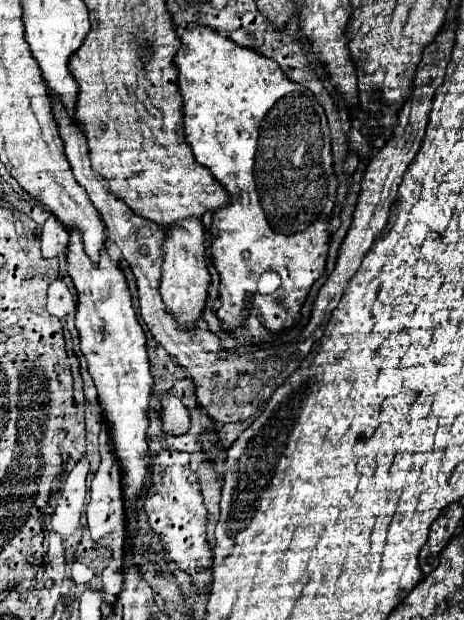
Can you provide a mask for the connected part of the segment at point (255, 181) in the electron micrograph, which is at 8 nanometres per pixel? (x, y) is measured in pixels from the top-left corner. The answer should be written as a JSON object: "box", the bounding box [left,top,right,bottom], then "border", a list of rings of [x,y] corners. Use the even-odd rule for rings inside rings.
{"box":[175,24,337,344],"border":[[[199,24],[187,26],[187,30],[181,36],[181,48],[175,56],[175,64],[179,70],[179,90],[183,96],[183,122],[185,122],[185,140],[191,146],[191,152],[197,160],[197,164],[205,166],[211,170],[213,176],[225,186],[229,192],[229,206],[219,208],[213,212],[213,224],[207,228],[211,234],[211,262],[219,272],[219,300],[221,306],[217,308],[215,316],[221,320],[221,328],[235,336],[241,344],[263,344],[269,334],[277,334],[283,328],[291,328],[299,318],[301,318],[301,306],[315,284],[325,274],[325,262],[327,262],[327,252],[329,252],[329,220],[333,214],[333,208],[337,204],[337,176],[333,170],[333,156],[331,156],[331,138],[329,138],[329,126],[325,112],[321,104],[315,100],[313,92],[309,92],[305,86],[291,82],[279,68],[275,60],[267,60],[265,56],[257,54],[255,50],[243,48],[229,38],[217,34],[215,30]],[[273,270],[281,276],[281,292],[275,292],[271,296],[263,296],[257,292],[257,280],[263,272]]]}

